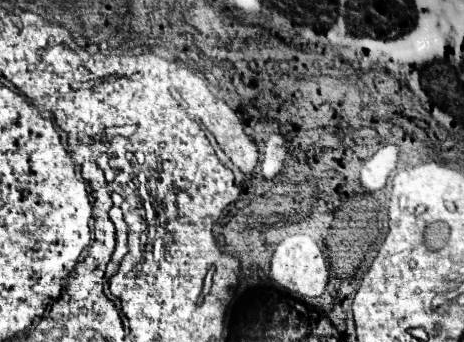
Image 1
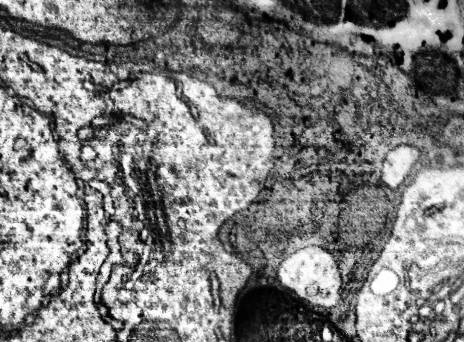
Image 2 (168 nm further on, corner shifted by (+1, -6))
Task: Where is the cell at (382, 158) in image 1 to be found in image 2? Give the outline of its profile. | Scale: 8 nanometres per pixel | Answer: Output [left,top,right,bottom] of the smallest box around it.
[382,144,420,188]

